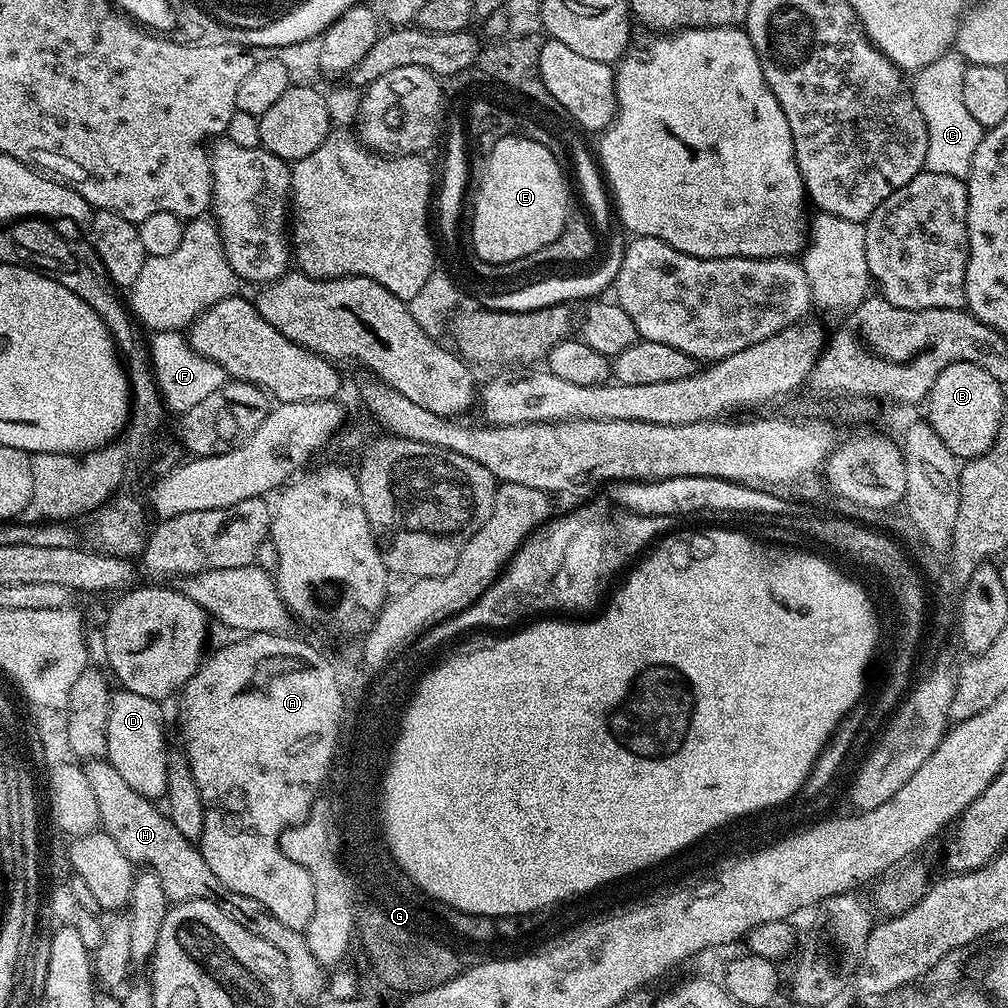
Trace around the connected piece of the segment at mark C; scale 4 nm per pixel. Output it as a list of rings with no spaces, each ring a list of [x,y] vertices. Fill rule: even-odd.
[[[950,50],[942,58],[919,69],[915,73],[916,81],[911,81],[910,84],[910,91],[916,100],[918,110],[922,110],[922,118],[926,118],[928,145],[924,167],[934,174],[967,177],[970,166],[974,162],[974,154],[980,145],[980,139],[986,131],[982,125],[974,122],[962,98],[962,78],[965,67],[966,61],[959,51]]]

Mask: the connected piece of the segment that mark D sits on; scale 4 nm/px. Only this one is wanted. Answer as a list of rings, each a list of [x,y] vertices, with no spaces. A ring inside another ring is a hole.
[[[113,691],[110,702],[110,718],[108,719],[108,751],[106,759],[108,763],[122,774],[122,779],[130,785],[130,790],[142,794],[150,801],[156,802],[167,793],[168,790],[168,754],[170,745],[164,741],[164,728],[160,725],[161,705],[150,698],[142,698],[142,694]]]

